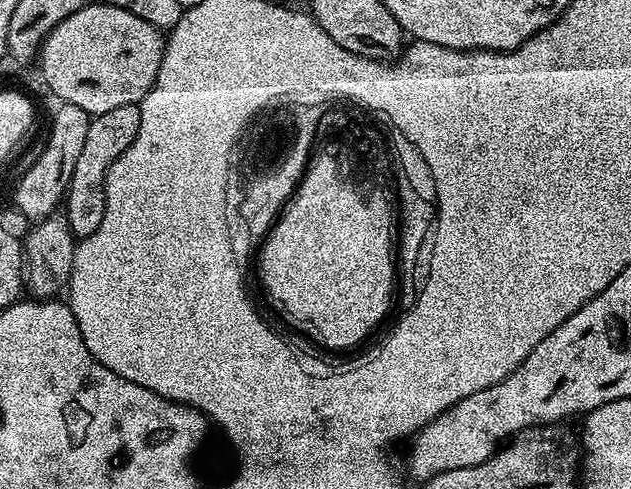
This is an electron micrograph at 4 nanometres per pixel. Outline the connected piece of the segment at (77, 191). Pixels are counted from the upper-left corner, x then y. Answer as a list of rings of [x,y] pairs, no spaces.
[[[123,104],[123,108],[111,108],[111,112],[90,117],[87,140],[83,143],[79,160],[75,160],[75,172],[71,176],[69,189],[63,199],[63,213],[69,227],[73,229],[74,239],[80,240],[91,236],[91,232],[95,232],[95,228],[103,224],[105,177],[111,164],[115,164],[115,160],[119,160],[119,156],[123,156],[123,152],[131,148],[139,132],[140,119],[140,105],[131,104]]]

